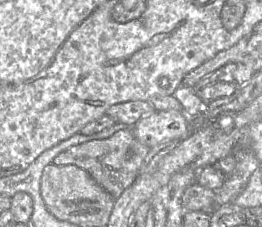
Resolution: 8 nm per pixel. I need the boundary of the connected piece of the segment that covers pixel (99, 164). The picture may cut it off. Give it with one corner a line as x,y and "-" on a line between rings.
126,127
109,138
74,145
59,153
52,163
58,166
76,165
84,169
105,191
116,199
136,180
149,151
150,148
135,137
132,127

